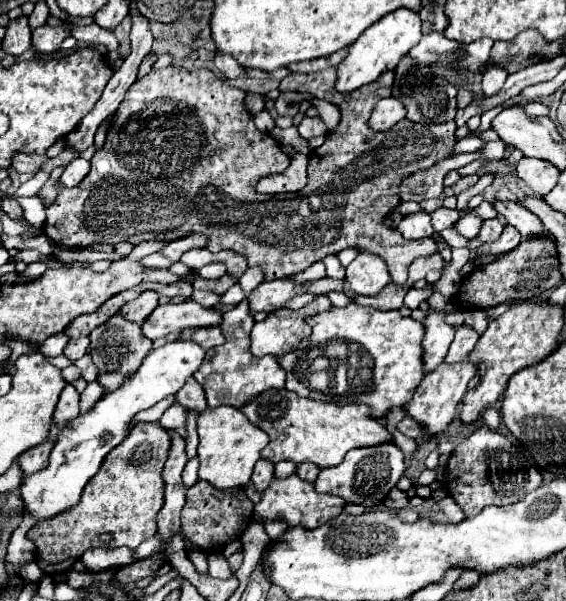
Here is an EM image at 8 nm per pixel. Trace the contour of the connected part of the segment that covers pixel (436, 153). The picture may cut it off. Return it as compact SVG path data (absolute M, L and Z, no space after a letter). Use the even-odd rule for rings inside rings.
M167 67L167 69L157 69L157 71L151 71L149 75L145 75L143 79L137 79L129 91L125 93L125 99L121 101L119 109L117 109L117 121L113 123L113 129L109 129L107 133L107 141L105 145L93 155L91 159L91 171L87 173L87 177L73 189L65 189L65 187L59 187L59 195L55 199L53 205L47 207L47 223L45 223L45 233L51 235L53 241L57 241L57 245L63 245L63 247L71 247L71 249L79 249L79 247L91 247L95 243L121 243L121 241L127 241L127 243L141 243L145 239L177 239L177 237L185 237L189 233L203 233L209 237L209 243L207 243L207 249L209 251L221 251L221 249L231 249L229 245L235 245L235 253L243 255L247 259L247 265L253 267L253 265L259 265L265 275L267 275L267 281L269 279L285 279L285 277L291 277L295 273L301 273L305 271L309 265L313 265L315 261L321 261L325 255L331 255L331 253L339 253L341 249L345 247L357 247L359 251L365 251L365 253L373 253L373 255L379 255L387 267L389 267L389 273L391 273L391 279L397 283L397 285L403 285L407 281L407 271L409 271L409 265L413 263L413 259L417 257L425 257L425 255L433 255L437 253L437 243L433 239L421 239L421 241L405 241L401 237L401 233L397 229L389 229L385 227L381 221L383 217L389 213L389 209L397 207L401 203L401 197L399 197L399 185L401 181L415 173L415 171L421 171L421 169L429 169L431 165L439 163L441 159L449 157L453 151L455 151L455 143L457 143L457 137L455 137L455 129L457 125L453 121L449 123L441 123L441 125L425 125L425 123L411 123L407 119L399 121L395 127L391 127L389 131L373 131L369 127L369 117L371 117L371 111L373 111L373 105L383 99L383 97L389 97L391 95L391 85L393 85L393 71L389 73L383 73L383 77L379 77L377 81L373 81L373 85L365 85L365 89L357 89L357 93L337 93L335 91L335 85L333 85L333 77L335 77L335 67L329 67L321 73L311 73L311 75L305 75L305 73L289 73L281 83L285 83L285 89L287 91L307 91L307 93L313 93L317 99L325 99L333 105L337 105L341 109L341 121L339 125L327 135L327 145L315 149L311 153L311 167L309 167L309 183L305 189L297 191L297 193L285 193L285 195L261 195L255 191L255 185L261 177L267 177L267 175L273 175L273 173L281 173L289 167L289 157L279 149L279 143L265 131L259 131L253 123L253 117L251 113L245 109L245 97L247 93L243 89L237 89L237 87L231 87L227 85L223 79L219 79L213 71L209 69L177 69L177 67Z

